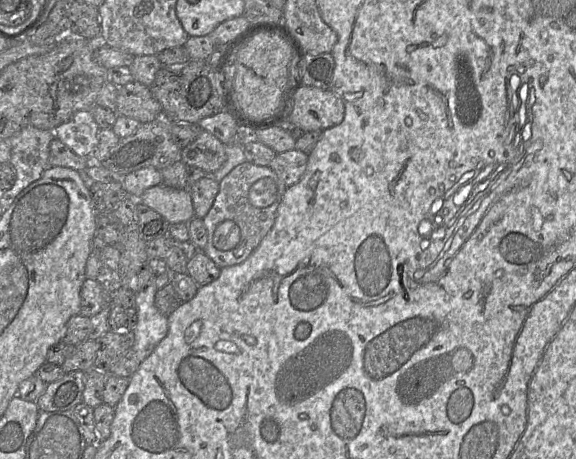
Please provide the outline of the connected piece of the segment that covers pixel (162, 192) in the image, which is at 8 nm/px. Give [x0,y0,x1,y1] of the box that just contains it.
[135,184,195,225]

